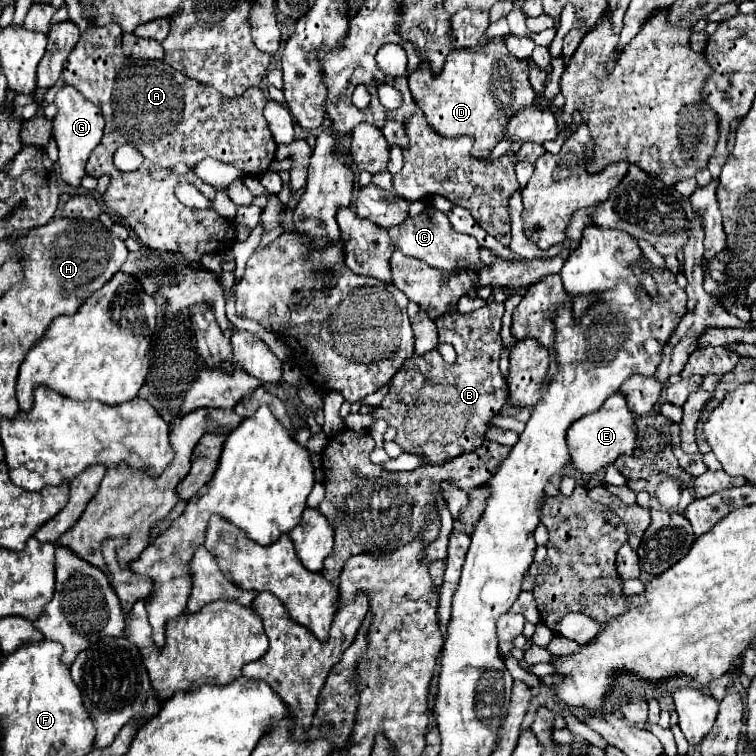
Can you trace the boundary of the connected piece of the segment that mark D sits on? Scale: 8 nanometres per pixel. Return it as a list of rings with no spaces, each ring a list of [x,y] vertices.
[[[498,37],[498,39],[490,39],[484,47],[478,47],[478,51],[454,49],[446,57],[446,65],[444,65],[442,73],[438,73],[438,75],[432,73],[428,61],[422,61],[420,67],[408,75],[408,85],[410,85],[416,105],[424,111],[428,123],[438,133],[442,133],[444,137],[472,135],[474,137],[474,147],[472,147],[474,157],[488,157],[492,153],[494,145],[506,135],[506,125],[508,125],[510,117],[514,113],[518,113],[518,109],[530,107],[534,103],[536,93],[528,81],[528,75],[530,75],[530,59],[514,57],[506,49],[504,37]]]

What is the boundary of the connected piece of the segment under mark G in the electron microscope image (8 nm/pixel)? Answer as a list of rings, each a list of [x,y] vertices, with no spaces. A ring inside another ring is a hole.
[[[64,83],[54,99],[54,105],[58,109],[54,121],[52,121],[52,135],[58,143],[58,151],[60,151],[60,159],[58,159],[58,167],[60,167],[60,175],[68,185],[78,187],[80,179],[84,177],[84,167],[86,161],[90,157],[90,153],[100,145],[102,139],[102,131],[104,131],[104,117],[100,113],[100,109],[88,101],[76,87]]]

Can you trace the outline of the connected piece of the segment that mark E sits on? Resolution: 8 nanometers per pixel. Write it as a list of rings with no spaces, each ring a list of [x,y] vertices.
[[[616,391],[614,395],[610,395],[598,411],[588,413],[582,419],[574,421],[566,435],[574,467],[580,473],[590,475],[590,473],[596,473],[602,467],[614,463],[620,453],[632,453],[634,439],[636,439],[634,421],[636,421],[636,415],[628,409],[628,401],[622,391]]]

